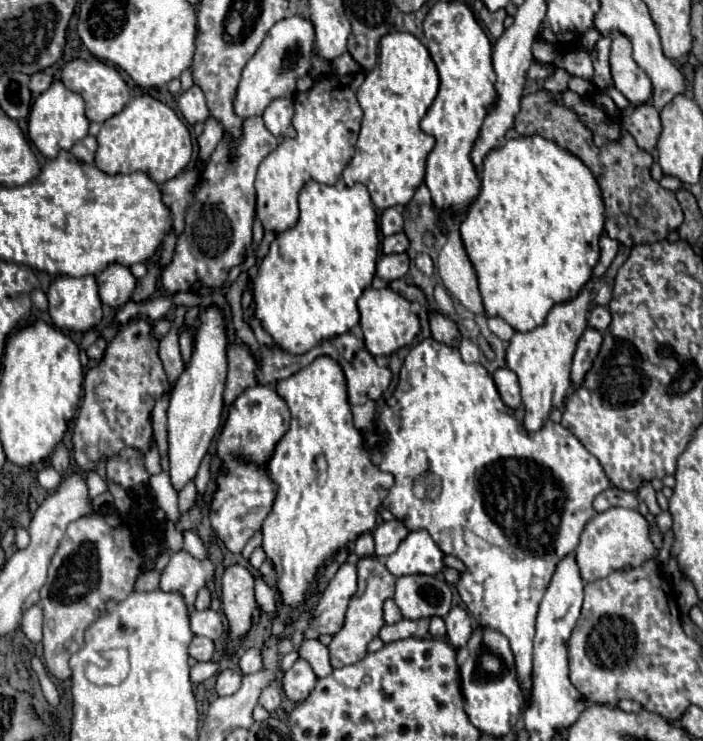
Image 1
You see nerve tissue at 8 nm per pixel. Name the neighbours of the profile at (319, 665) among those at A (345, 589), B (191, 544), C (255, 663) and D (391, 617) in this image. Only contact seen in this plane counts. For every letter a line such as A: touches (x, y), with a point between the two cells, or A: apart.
A: touches (310, 638)
B: apart
C: apart
D: apart

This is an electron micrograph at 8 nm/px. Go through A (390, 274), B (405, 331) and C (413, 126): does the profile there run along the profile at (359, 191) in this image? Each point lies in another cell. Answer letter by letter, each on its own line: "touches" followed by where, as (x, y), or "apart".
A: touches (376, 263)
B: touches (357, 305)
C: touches (367, 190)

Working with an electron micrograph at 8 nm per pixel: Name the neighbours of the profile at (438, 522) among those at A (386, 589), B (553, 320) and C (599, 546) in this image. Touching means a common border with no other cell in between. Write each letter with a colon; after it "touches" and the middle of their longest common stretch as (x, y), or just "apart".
A: apart
B: touches (531, 430)
C: touches (581, 532)

